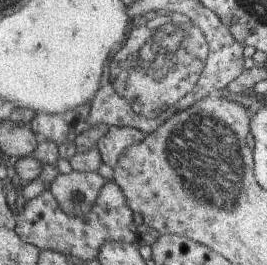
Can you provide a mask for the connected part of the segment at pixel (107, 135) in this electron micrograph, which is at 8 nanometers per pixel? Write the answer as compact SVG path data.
M111 125L103 135L96 138L94 145L99 151L100 160L112 168L118 156L125 152L124 148L139 144L143 137L144 134L136 128Z

